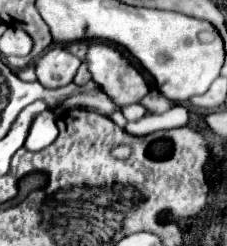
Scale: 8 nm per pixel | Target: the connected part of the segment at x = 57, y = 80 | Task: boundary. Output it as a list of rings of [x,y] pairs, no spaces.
[[[59,46],[51,48],[44,55],[37,60],[37,80],[41,85],[55,89],[69,84],[79,68],[79,58]]]

